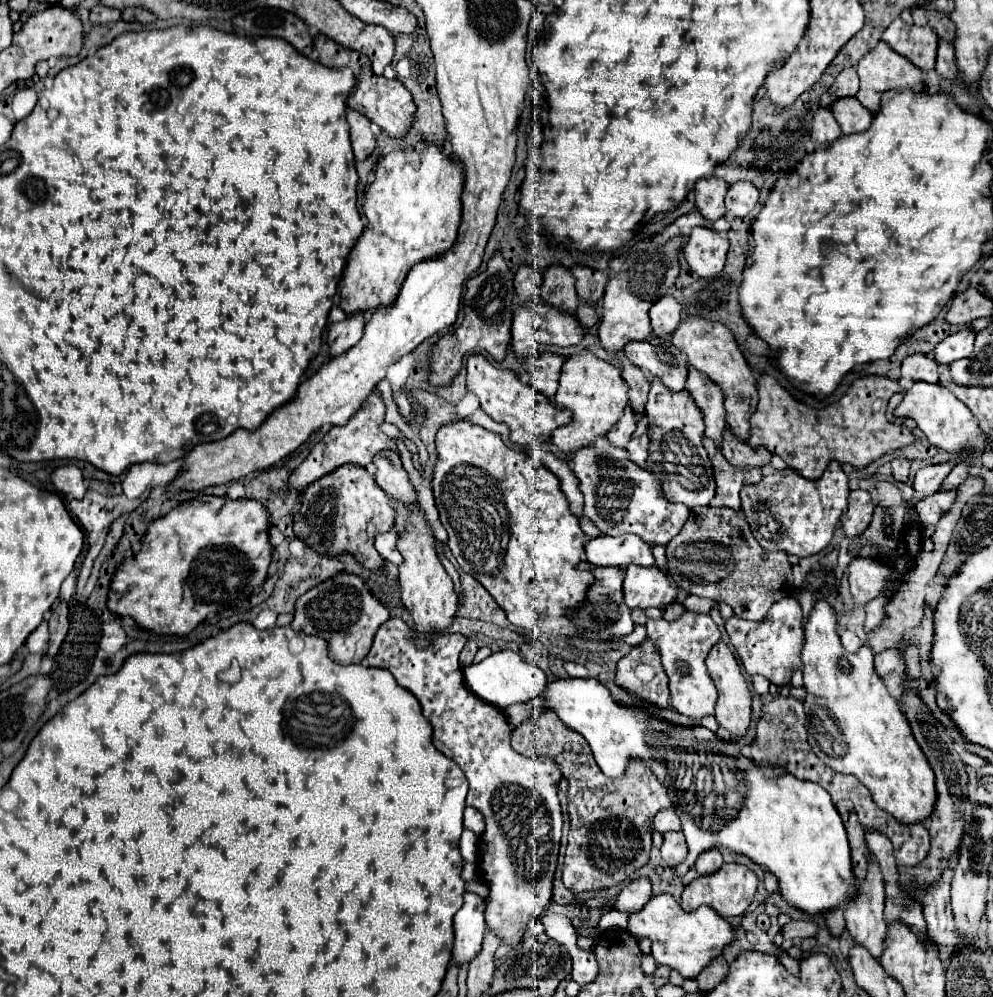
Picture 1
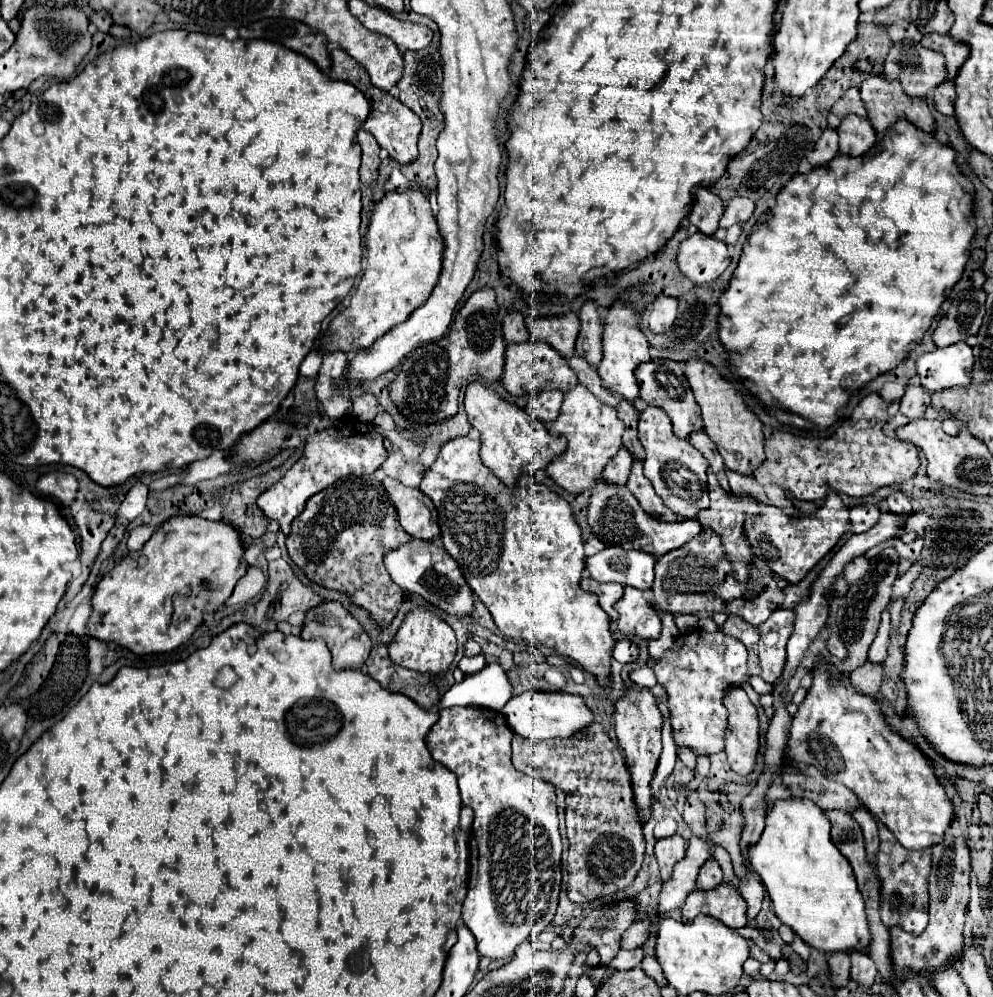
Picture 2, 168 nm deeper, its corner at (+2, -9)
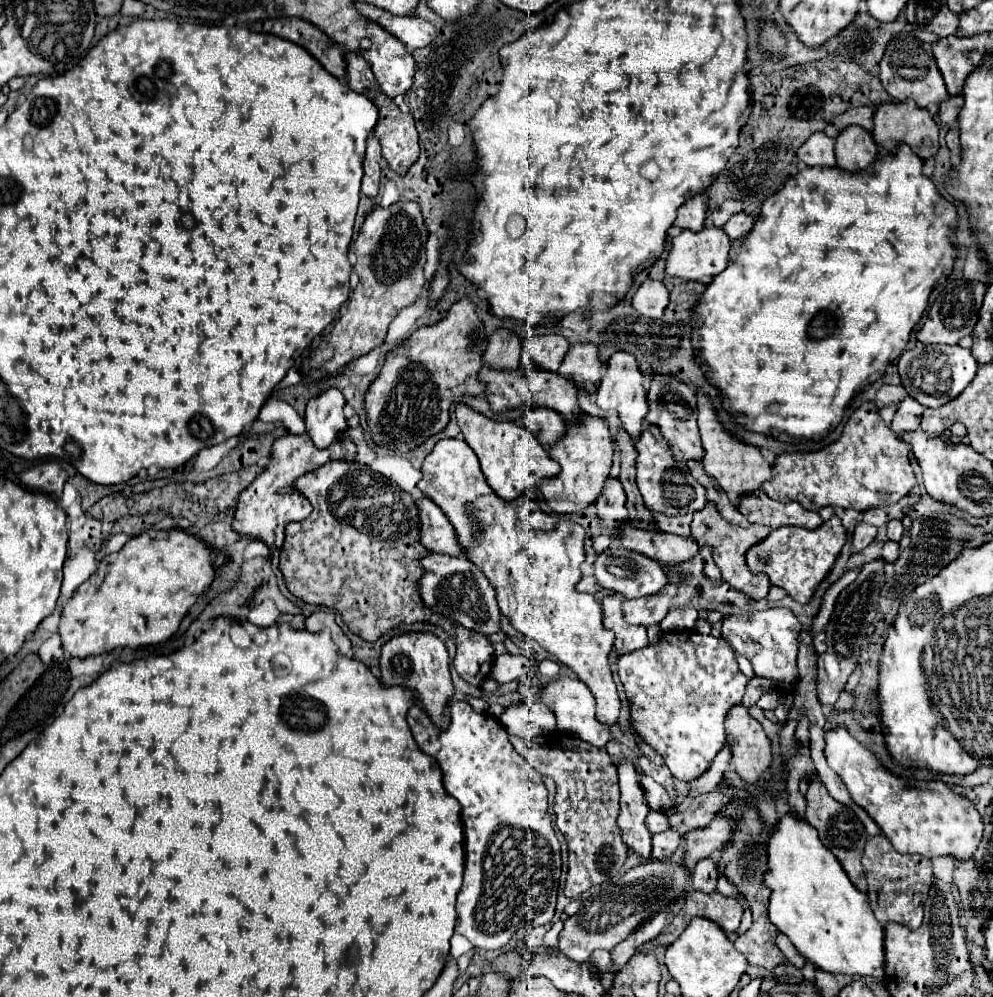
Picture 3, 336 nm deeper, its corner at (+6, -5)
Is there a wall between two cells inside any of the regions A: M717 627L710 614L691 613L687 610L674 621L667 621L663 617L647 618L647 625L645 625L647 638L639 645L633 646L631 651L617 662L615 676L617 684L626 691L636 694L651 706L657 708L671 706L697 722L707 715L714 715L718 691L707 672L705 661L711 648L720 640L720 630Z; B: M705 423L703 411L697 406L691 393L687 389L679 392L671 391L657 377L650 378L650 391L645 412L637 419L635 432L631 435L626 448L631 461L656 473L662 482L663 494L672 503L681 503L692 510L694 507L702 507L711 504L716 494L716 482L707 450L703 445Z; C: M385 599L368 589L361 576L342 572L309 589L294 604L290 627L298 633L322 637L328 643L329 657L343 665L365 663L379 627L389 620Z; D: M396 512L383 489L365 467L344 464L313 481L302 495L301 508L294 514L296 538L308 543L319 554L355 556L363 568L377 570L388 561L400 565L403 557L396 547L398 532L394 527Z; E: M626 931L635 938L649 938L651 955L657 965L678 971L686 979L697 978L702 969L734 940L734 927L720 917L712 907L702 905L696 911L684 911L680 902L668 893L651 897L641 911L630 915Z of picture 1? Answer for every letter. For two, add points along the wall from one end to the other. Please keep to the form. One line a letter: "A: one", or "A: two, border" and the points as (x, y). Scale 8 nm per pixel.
A: two, border (647, 638), (658, 649), (660, 663), (667, 678), (670, 705)
B: two, border (645, 412), (649, 439), (646, 468)
C: one
D: two, border (392, 529), (380, 532), (373, 539), (373, 546), (384, 561)
E: one

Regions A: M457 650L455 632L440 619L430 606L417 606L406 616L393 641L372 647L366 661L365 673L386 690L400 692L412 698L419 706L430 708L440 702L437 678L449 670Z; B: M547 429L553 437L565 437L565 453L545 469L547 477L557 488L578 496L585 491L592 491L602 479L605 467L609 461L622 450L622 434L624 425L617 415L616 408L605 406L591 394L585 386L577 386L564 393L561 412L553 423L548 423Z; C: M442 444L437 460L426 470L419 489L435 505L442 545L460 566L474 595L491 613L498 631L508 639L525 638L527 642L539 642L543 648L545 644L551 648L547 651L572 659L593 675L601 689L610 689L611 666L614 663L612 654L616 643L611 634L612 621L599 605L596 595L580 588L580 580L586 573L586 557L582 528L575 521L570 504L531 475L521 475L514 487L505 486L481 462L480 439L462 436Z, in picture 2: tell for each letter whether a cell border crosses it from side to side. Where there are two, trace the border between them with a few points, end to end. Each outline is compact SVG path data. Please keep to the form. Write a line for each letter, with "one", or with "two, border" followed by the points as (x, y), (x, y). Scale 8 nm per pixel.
A: two, border (388, 645), (388, 656), (396, 665), (420, 673), (428, 673), (435, 679)
B: one
C: one

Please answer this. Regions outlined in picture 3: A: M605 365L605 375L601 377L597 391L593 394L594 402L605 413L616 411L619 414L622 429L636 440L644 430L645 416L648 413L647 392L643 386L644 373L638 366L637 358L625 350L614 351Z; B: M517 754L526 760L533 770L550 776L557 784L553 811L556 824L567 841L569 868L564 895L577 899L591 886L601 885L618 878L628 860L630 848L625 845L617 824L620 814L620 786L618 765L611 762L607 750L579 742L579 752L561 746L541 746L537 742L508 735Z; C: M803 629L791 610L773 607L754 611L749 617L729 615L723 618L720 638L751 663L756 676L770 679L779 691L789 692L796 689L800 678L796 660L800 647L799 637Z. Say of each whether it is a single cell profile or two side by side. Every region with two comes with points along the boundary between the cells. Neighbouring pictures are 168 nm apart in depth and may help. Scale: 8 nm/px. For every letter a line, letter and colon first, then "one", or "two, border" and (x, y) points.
A: one
B: one
C: one

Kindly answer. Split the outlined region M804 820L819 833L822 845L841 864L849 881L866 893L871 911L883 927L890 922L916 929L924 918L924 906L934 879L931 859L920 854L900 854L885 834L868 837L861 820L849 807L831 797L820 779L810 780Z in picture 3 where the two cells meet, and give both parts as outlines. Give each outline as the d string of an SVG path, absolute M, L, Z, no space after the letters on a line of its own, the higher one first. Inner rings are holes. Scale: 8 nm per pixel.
M819 778L810 780L809 788L804 798L806 798L804 820L809 823L810 827L814 827L818 831L822 845L825 845L826 849L834 854L836 860L841 864L842 870L847 873L849 881L855 885L855 888L859 889L860 892L867 893L868 883L864 874L862 857L864 846L869 837L861 820L857 818L849 807L834 800L828 794L825 785L820 782Z
M885 834L870 837L864 846L862 857L864 874L868 883L871 911L883 927L890 922L916 929L924 918L924 906L934 879L931 859L920 854L900 854Z

